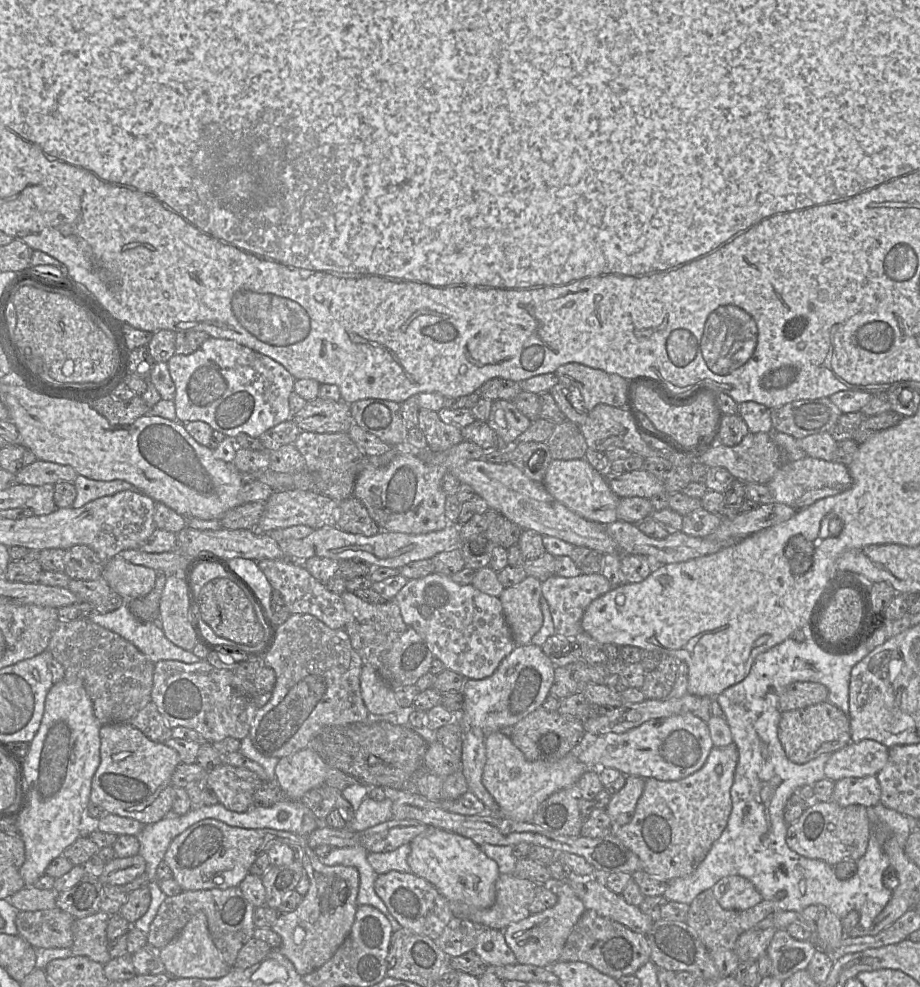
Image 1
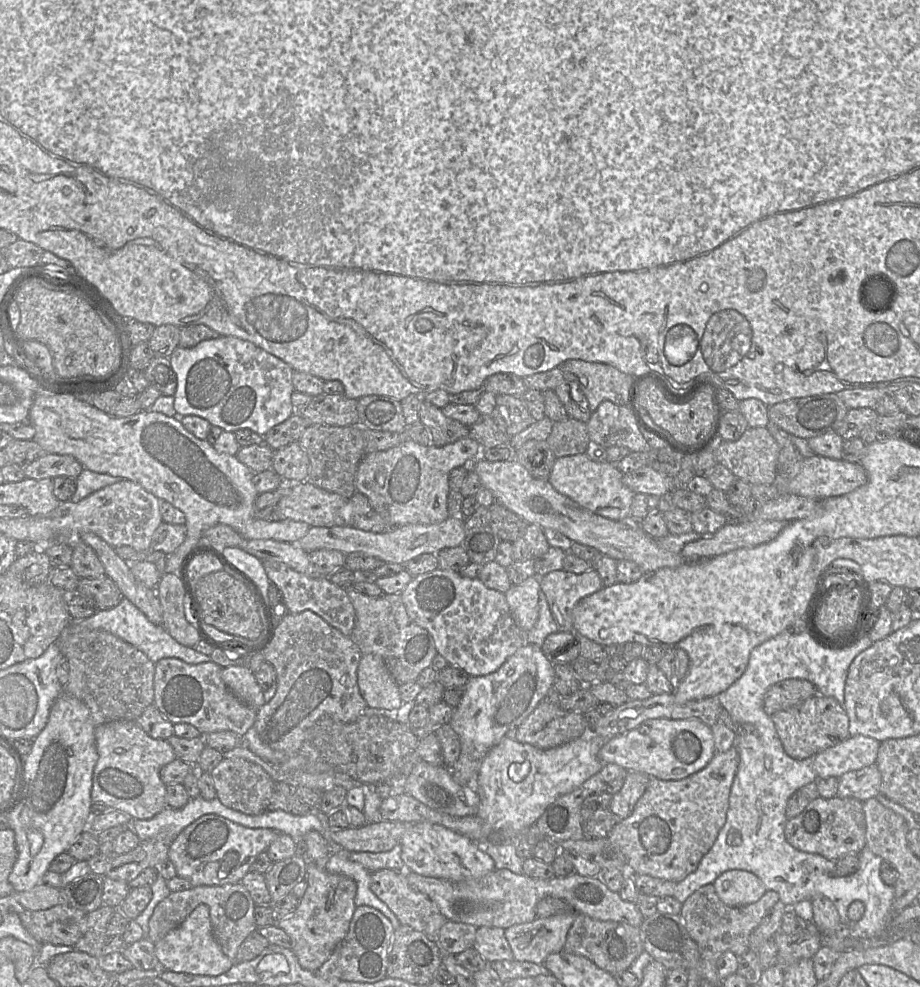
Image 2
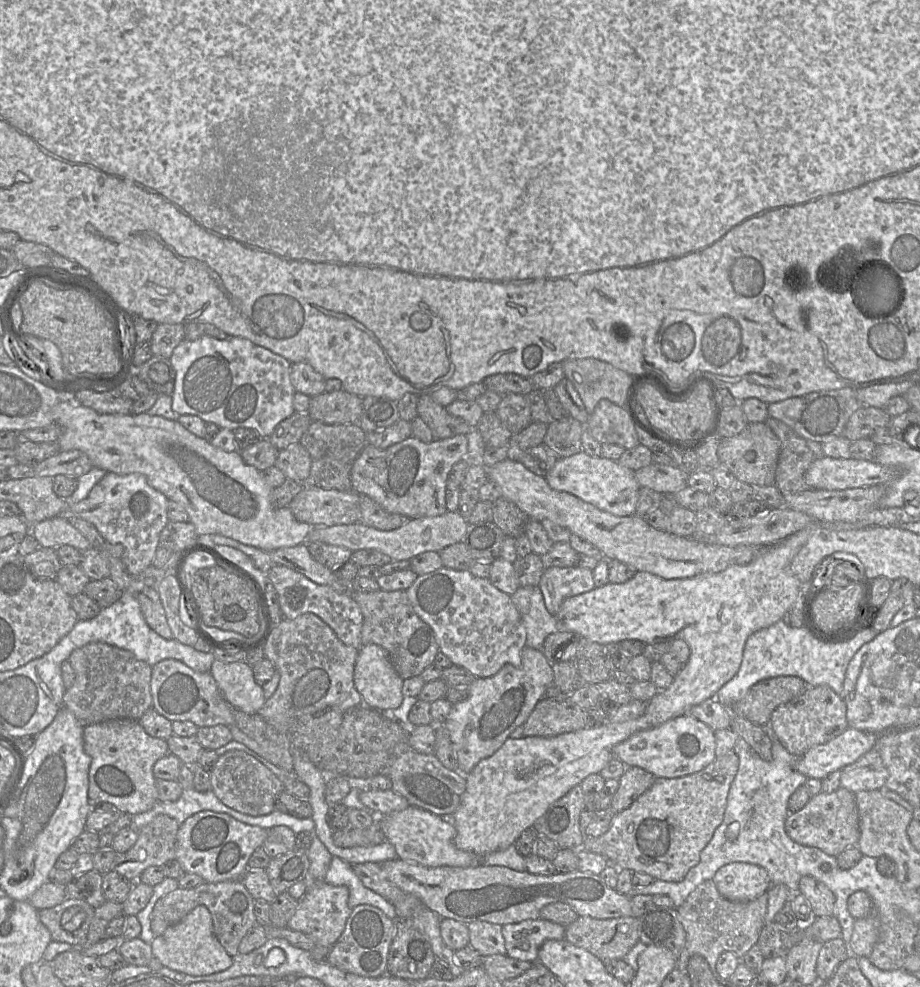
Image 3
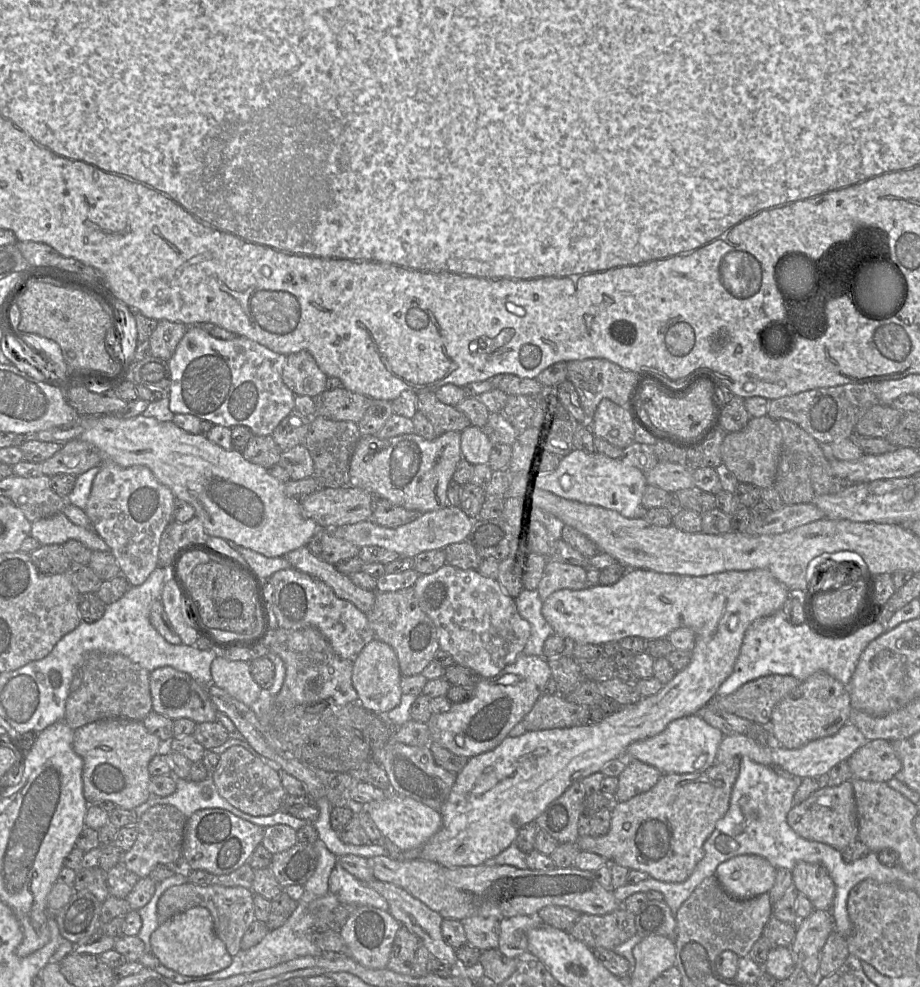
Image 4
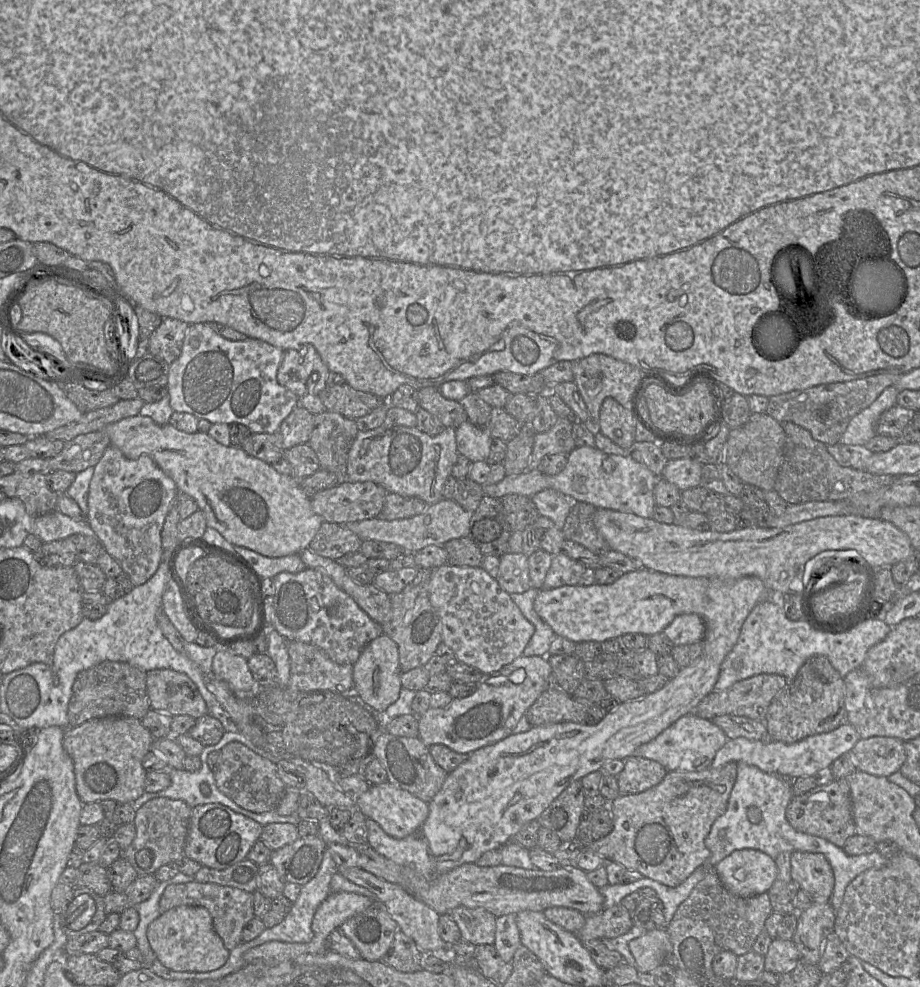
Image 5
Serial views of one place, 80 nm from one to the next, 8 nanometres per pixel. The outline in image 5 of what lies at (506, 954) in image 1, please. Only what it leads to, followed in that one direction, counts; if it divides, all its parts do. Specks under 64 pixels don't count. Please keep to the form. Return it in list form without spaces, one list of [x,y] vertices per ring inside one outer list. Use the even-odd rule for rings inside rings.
[[[459,906],[448,915],[458,925],[462,939],[475,945],[494,944],[496,917],[489,911]]]

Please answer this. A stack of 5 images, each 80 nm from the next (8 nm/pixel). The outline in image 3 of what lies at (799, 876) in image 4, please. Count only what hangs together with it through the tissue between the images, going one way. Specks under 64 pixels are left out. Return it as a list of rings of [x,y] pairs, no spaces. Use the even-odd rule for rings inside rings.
[[[803,876],[798,893],[810,903],[814,917],[833,916],[835,895],[824,883],[811,876]]]

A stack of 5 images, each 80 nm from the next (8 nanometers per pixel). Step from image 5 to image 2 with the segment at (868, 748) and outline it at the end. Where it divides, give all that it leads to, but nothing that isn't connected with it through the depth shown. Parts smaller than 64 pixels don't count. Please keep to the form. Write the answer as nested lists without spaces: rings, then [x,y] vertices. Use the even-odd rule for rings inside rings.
[[[876,764],[843,774],[838,781],[837,796],[866,801],[881,792],[882,776]]]

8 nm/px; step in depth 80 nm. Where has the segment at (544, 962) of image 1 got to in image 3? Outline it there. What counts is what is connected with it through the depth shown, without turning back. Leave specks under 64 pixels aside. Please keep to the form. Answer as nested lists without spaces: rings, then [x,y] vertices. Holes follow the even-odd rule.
[[[540,918],[502,926],[507,955],[511,958],[530,963],[538,961],[538,952],[544,942],[565,939],[565,933],[565,926]]]

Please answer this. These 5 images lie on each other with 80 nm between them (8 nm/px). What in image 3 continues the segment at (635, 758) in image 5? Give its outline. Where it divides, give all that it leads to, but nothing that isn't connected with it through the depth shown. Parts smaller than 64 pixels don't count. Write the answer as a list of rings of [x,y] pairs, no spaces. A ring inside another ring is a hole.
[[[636,766],[626,767],[619,778],[619,787],[612,795],[611,808],[618,813],[628,808],[640,795],[647,791],[656,777]]]

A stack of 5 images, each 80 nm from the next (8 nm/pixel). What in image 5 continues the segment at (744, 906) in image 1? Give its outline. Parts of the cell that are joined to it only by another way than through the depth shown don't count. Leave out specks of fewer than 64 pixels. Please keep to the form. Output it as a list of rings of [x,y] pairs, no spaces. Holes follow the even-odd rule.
[[[755,849],[732,852],[714,871],[731,893],[741,897],[768,893],[778,876],[776,861]]]

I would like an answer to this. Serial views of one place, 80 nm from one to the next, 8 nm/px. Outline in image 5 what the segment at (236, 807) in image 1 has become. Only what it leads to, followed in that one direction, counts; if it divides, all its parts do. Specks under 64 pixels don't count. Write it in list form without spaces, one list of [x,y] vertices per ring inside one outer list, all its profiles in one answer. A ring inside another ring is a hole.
[[[236,741],[225,745],[221,754],[221,764],[215,771],[219,790],[246,810],[255,813],[274,811],[286,792],[286,786],[278,775],[276,764]]]

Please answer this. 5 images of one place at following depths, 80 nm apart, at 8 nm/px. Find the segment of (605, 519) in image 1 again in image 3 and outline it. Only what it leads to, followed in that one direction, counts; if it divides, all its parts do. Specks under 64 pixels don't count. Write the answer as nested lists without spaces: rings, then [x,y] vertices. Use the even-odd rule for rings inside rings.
[[[581,451],[570,457],[559,458],[546,480],[552,489],[569,493],[602,511],[620,517],[636,515],[641,486],[635,477],[635,471],[623,467],[617,461],[591,457]]]

